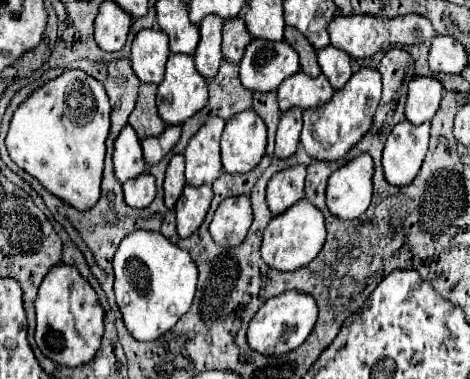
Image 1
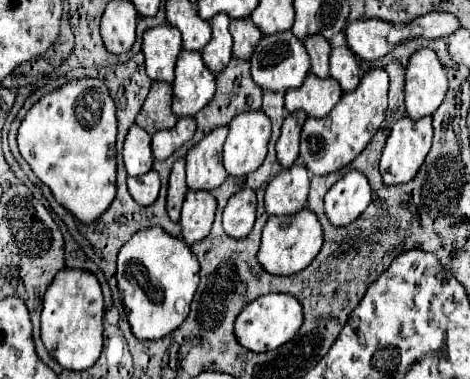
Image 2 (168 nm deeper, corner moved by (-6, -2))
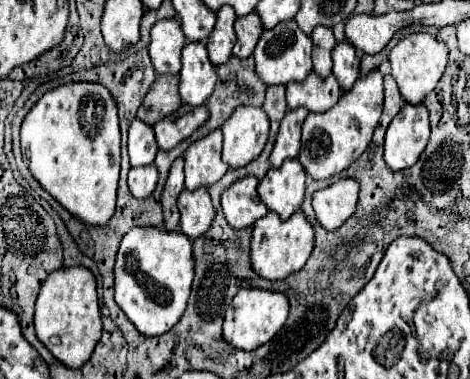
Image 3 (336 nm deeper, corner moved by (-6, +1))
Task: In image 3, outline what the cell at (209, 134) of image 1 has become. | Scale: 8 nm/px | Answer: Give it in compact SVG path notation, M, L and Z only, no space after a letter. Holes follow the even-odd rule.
M214 129L206 137L194 141L184 159L186 159L186 189L194 191L198 187L210 187L218 183L224 173L228 171L228 165L220 157L222 153L222 131Z

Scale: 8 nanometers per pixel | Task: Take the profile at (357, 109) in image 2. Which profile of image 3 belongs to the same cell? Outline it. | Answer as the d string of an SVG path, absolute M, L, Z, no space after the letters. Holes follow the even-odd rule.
M374 69L360 77L354 87L342 93L340 101L326 113L308 113L302 127L302 151L298 161L314 179L328 179L344 171L368 147L372 133L380 121L384 105L384 75Z

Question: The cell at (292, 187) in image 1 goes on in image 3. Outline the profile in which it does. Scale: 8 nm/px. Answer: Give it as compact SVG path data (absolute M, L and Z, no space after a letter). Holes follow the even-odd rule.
M298 159L284 161L282 167L270 169L258 185L262 203L278 213L280 219L288 219L302 207L306 191L306 171Z

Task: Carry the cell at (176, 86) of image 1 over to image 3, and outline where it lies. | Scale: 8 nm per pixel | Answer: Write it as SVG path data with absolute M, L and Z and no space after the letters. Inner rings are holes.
M188 43L182 49L180 99L192 107L204 105L216 83L216 67L208 59L204 43Z

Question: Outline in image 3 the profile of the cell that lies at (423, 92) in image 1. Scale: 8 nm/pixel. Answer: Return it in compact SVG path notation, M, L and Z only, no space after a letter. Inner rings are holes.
M412 33L408 37L404 37L388 55L390 61L390 75L396 79L398 89L402 93L402 97L410 103L410 105L420 105L424 103L424 99L436 89L444 69L446 69L446 61L448 61L448 49L442 41L438 41L436 37L432 37L430 33Z

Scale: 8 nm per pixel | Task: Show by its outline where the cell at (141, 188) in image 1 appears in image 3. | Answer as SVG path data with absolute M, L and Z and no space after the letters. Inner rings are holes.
M144 165L144 167L134 167L128 173L128 187L130 193L138 199L150 197L158 181L158 169L154 165Z

